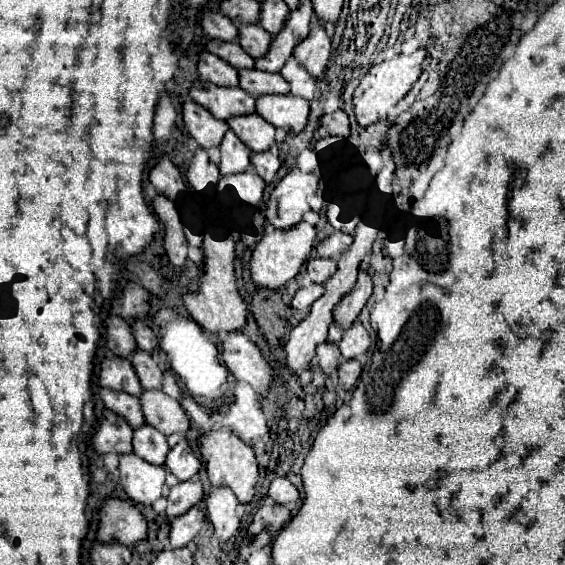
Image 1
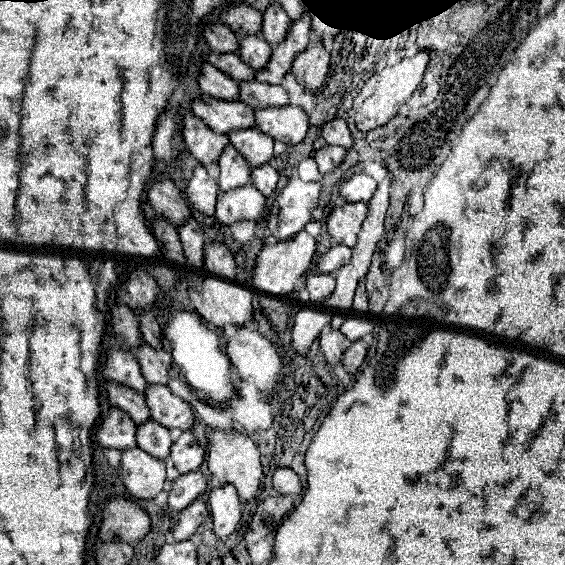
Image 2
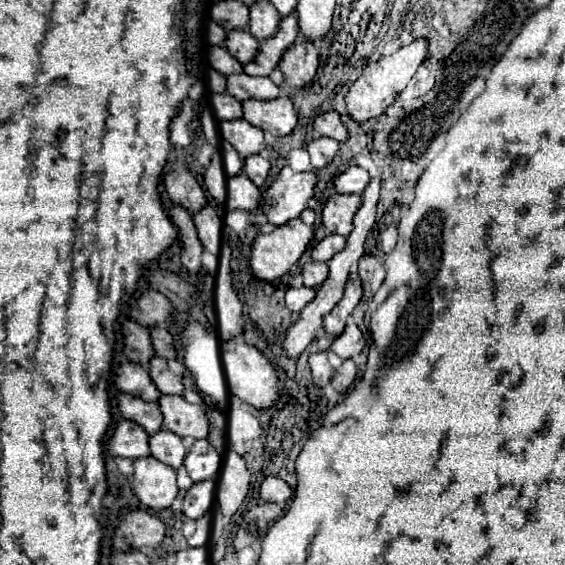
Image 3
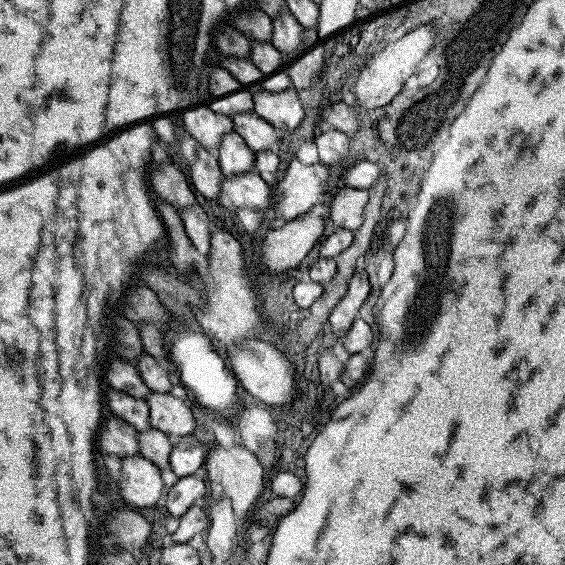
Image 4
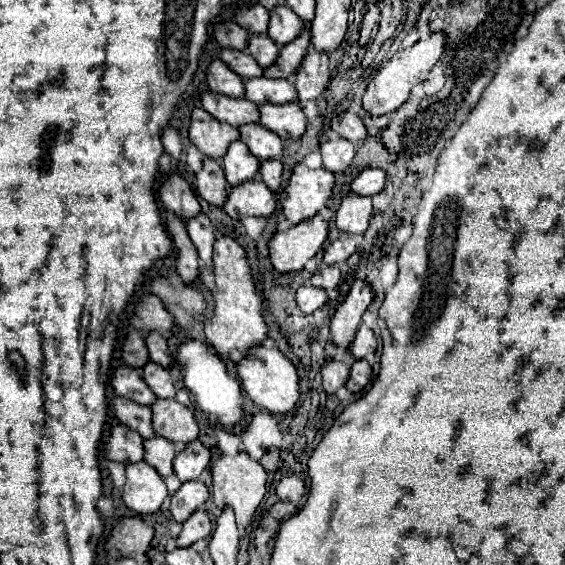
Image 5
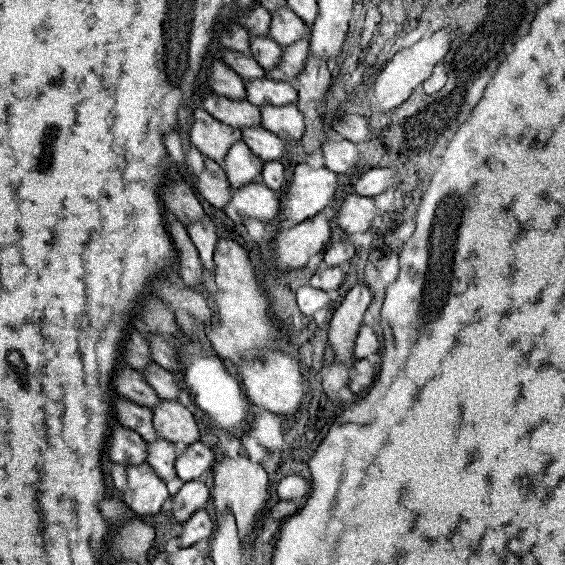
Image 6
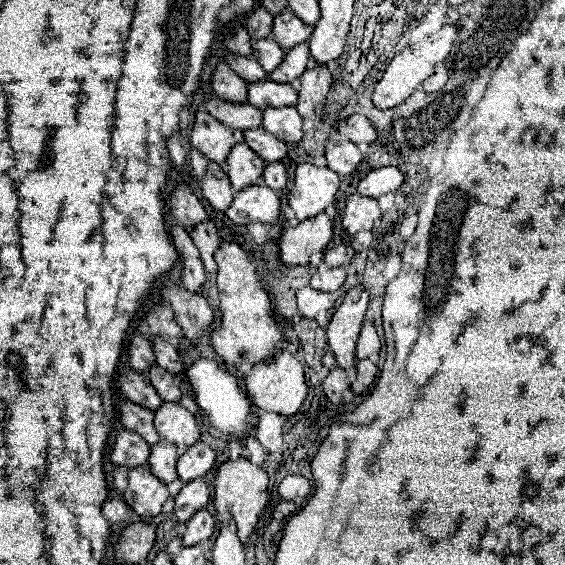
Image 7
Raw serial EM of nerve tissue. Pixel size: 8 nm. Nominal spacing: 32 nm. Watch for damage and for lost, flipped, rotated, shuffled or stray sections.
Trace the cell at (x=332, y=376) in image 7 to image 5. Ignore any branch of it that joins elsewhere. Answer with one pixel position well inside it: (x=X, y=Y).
(x=335, y=375)

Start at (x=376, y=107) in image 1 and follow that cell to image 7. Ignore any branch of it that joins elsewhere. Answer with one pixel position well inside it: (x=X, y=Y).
(x=411, y=68)

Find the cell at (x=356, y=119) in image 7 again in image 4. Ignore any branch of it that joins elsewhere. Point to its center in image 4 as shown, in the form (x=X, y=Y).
(x=340, y=117)

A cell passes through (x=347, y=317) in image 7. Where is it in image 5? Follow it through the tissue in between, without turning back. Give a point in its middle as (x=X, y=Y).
(x=347, y=321)

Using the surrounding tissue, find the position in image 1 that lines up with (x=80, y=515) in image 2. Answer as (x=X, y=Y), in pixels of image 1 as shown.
(x=79, y=520)

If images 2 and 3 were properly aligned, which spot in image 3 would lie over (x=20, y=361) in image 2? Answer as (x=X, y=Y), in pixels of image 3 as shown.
(x=24, y=374)

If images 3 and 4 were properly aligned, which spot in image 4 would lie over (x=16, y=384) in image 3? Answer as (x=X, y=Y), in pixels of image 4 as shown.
(x=7, y=379)

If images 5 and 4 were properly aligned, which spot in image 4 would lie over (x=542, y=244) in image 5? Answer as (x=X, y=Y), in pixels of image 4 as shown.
(x=539, y=238)

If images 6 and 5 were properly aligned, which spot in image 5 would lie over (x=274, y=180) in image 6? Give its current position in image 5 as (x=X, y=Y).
(x=274, y=180)

